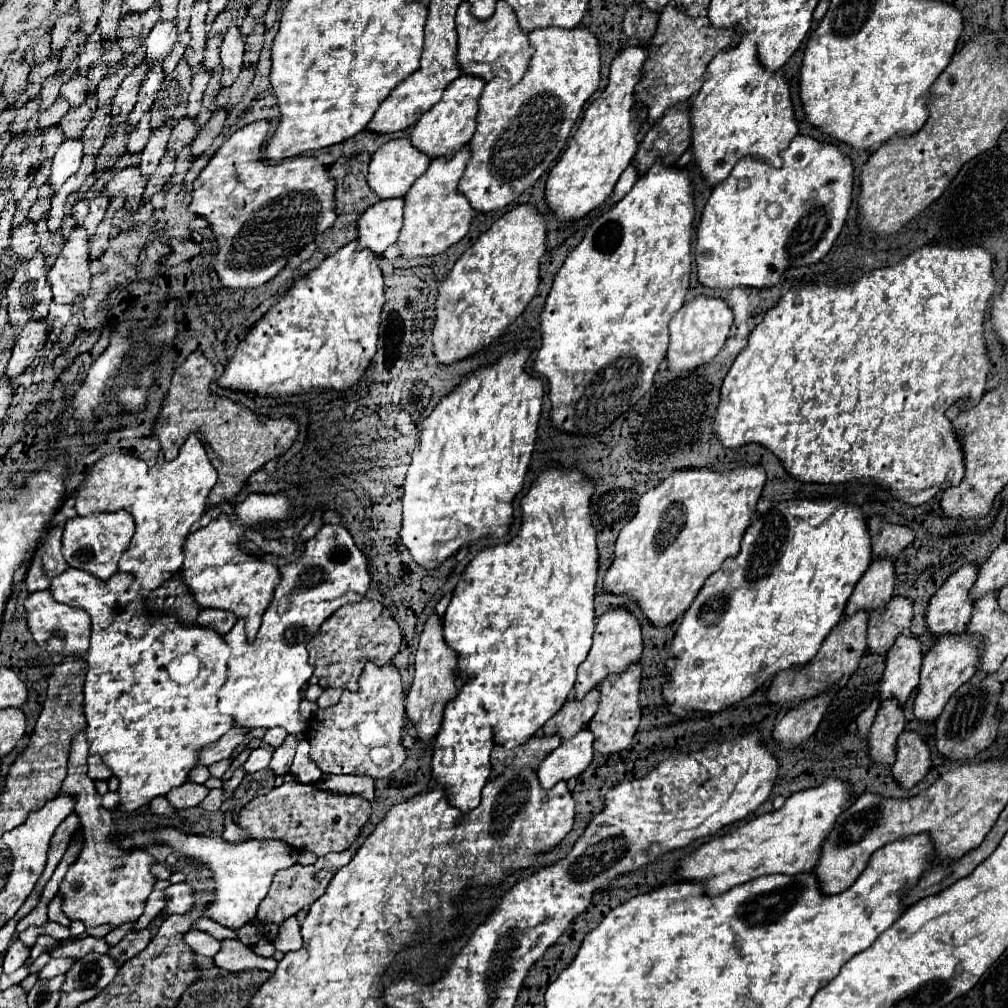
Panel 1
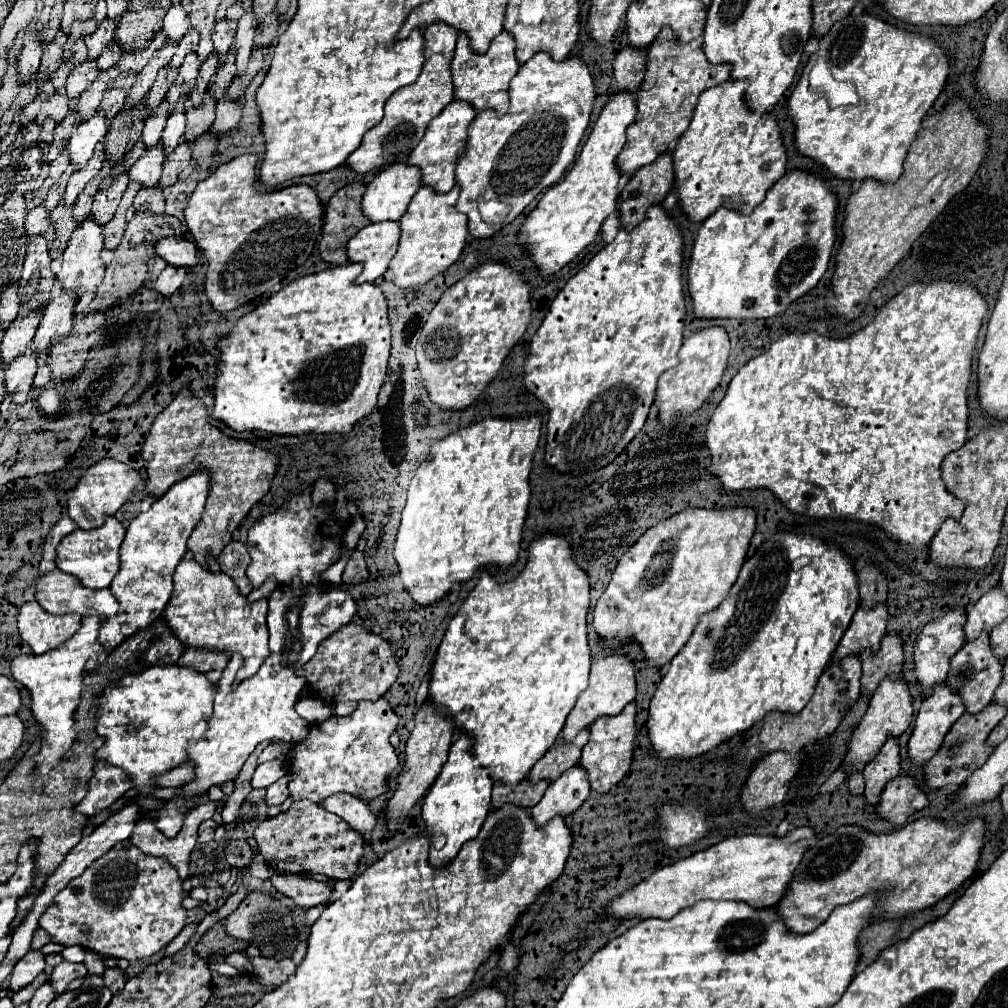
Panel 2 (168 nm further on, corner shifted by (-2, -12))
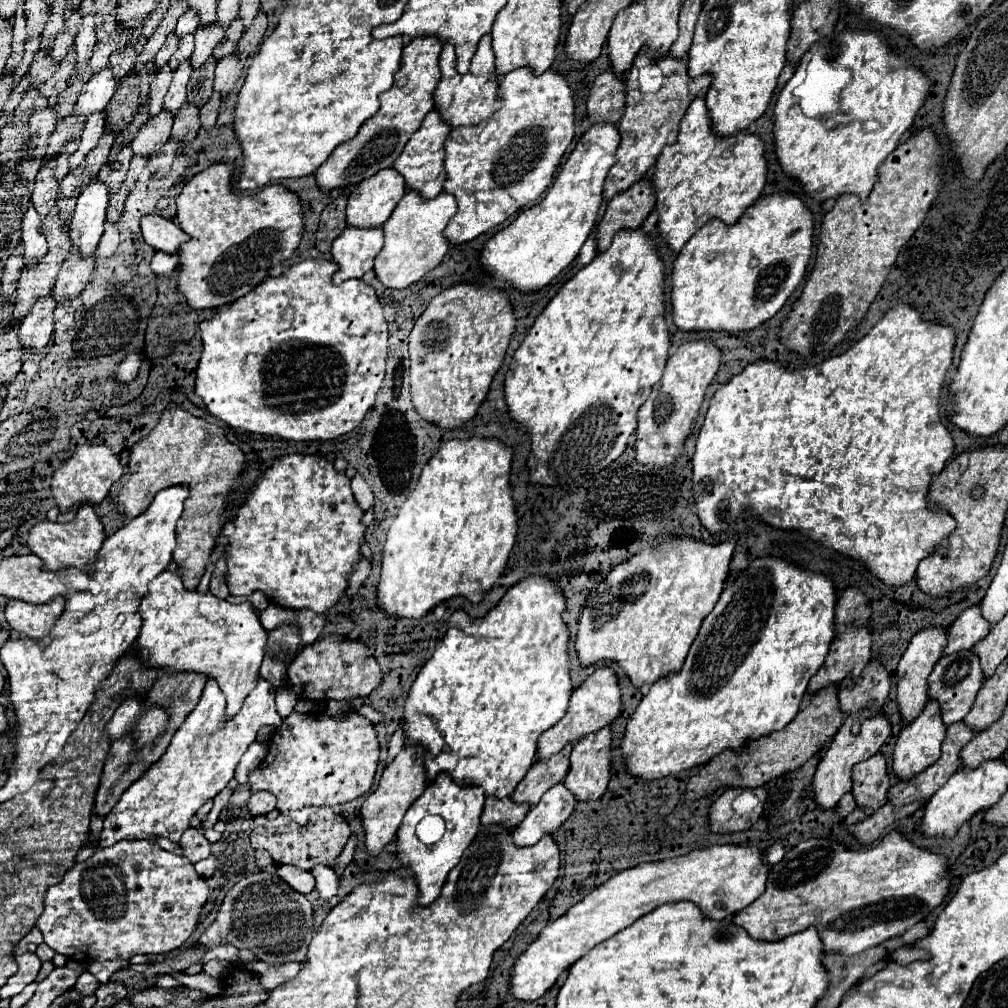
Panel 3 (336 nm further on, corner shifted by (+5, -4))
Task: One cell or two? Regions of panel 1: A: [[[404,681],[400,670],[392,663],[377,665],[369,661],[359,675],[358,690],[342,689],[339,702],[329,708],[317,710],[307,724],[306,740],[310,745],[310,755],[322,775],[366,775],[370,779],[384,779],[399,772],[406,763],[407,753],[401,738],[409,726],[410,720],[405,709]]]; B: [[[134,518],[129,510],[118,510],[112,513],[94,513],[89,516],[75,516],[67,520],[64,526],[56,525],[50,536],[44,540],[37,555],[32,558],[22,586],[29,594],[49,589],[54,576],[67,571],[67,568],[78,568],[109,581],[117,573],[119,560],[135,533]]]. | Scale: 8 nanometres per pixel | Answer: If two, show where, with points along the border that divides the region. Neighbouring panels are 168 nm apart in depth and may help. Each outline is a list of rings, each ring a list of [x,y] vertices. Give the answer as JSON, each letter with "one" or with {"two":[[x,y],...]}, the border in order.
{"A":"one","B":{"two":[[63,526],[61,553],[70,567]]}}

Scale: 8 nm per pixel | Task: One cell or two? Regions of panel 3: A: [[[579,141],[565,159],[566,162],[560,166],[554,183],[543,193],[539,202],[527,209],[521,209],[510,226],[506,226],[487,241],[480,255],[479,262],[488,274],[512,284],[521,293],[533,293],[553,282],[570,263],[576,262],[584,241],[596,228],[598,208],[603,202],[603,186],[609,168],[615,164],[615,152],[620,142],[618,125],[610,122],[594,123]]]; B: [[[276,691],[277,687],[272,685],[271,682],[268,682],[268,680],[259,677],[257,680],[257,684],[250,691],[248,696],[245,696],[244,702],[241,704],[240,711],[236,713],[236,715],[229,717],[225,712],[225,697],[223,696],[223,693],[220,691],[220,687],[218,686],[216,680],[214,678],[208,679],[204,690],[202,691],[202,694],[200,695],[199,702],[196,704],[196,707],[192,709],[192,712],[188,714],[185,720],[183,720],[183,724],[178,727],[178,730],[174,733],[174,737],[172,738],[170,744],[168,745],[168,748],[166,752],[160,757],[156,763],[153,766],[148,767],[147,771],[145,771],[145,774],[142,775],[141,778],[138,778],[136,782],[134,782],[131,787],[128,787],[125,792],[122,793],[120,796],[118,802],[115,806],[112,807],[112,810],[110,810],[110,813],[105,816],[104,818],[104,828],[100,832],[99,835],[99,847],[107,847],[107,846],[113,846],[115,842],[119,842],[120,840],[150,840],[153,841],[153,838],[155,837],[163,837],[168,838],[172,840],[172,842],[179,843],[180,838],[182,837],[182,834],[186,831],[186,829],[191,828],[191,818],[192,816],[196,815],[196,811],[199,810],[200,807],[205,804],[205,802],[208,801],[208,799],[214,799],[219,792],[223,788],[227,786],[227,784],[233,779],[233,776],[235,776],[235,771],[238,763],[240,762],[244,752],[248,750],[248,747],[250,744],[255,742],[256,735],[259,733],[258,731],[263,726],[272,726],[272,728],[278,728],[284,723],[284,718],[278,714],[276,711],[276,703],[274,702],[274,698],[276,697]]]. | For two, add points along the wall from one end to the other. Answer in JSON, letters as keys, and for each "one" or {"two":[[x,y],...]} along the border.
{"A":"one","B":"one"}

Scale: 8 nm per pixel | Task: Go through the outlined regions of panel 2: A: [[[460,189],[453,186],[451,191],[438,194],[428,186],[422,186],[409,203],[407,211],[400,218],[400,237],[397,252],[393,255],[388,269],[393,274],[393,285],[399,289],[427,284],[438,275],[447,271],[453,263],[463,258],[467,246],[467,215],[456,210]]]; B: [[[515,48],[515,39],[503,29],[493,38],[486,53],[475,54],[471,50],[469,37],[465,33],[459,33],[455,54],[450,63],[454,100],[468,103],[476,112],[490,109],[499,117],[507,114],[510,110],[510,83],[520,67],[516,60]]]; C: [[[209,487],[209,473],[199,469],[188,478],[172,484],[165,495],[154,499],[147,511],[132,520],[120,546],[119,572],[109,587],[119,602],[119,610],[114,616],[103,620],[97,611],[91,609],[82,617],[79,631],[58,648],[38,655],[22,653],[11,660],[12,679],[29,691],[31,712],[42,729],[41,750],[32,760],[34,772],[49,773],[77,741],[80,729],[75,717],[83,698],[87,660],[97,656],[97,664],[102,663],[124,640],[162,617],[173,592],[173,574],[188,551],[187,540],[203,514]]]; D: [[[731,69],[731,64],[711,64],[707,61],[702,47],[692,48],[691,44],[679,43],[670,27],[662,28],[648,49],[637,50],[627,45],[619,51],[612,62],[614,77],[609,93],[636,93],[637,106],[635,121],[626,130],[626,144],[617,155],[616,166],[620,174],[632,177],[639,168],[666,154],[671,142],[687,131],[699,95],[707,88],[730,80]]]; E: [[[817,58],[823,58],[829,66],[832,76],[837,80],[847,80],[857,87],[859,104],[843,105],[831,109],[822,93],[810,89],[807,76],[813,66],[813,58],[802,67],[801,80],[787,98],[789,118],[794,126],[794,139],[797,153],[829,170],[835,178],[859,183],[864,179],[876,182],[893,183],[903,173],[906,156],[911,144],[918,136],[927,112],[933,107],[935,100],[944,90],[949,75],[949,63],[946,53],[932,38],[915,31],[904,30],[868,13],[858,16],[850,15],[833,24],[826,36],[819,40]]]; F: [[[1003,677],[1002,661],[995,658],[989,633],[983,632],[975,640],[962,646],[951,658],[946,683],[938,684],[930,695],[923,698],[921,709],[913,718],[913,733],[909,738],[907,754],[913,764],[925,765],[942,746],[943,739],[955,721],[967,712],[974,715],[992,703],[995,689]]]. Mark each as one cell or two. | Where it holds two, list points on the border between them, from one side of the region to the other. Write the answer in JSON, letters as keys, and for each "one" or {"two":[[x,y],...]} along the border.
{"A":"one","B":"one","C":"one","D":{"two":[[648,49],[644,75],[636,92]]},"E":"one","F":{"two":[[946,683],[959,696],[966,711]]}}

